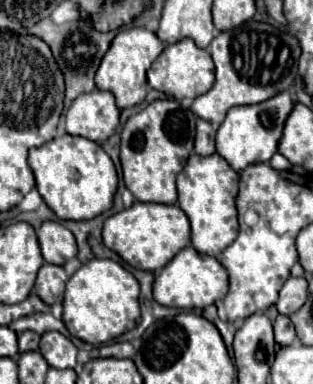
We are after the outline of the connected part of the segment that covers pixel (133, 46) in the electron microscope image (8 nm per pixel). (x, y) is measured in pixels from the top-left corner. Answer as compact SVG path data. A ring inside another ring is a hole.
M146 28L120 30L116 34L116 38L112 40L108 52L104 54L102 62L100 62L100 68L96 72L96 86L100 90L112 92L116 96L116 106L120 110L140 104L146 98L146 92L148 92L146 70L160 56L162 50L164 50L164 42L154 32L150 32Z

